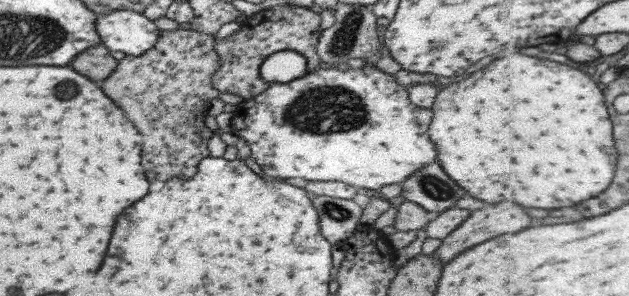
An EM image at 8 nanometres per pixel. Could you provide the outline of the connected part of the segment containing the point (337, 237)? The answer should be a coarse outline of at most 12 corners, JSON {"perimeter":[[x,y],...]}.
{"perimeter":[[315,196],[319,231],[343,243],[362,208],[351,199]]}

